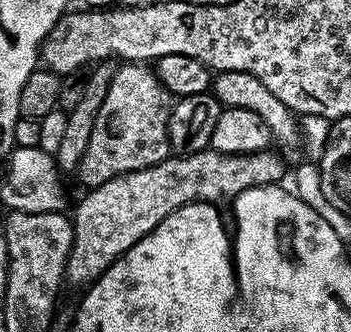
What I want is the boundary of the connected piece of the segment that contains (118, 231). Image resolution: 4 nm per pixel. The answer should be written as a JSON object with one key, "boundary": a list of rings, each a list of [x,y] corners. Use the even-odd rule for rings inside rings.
{"boundary":[[[212,148],[204,152],[171,155],[152,167],[142,168],[140,171],[126,172],[122,176],[110,179],[107,183],[95,185],[86,191],[75,213],[72,213],[73,239],[72,251],[68,255],[65,280],[74,285],[89,287],[101,277],[108,266],[117,257],[122,257],[132,246],[154,230],[160,222],[167,218],[174,210],[196,201],[221,202],[222,197],[233,199],[244,190],[254,186],[279,184],[286,171],[283,159],[275,150],[245,153],[244,155],[228,155],[216,152]]]}

